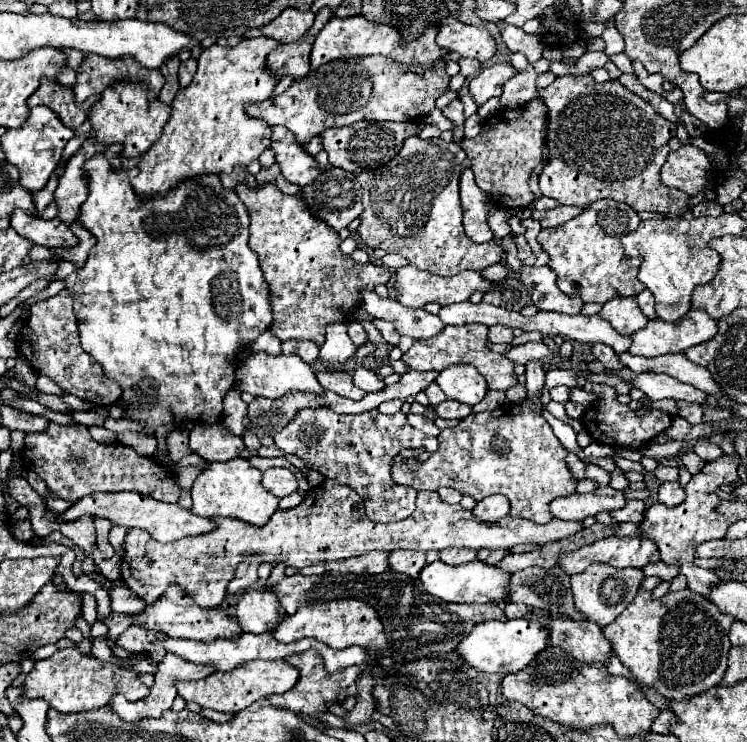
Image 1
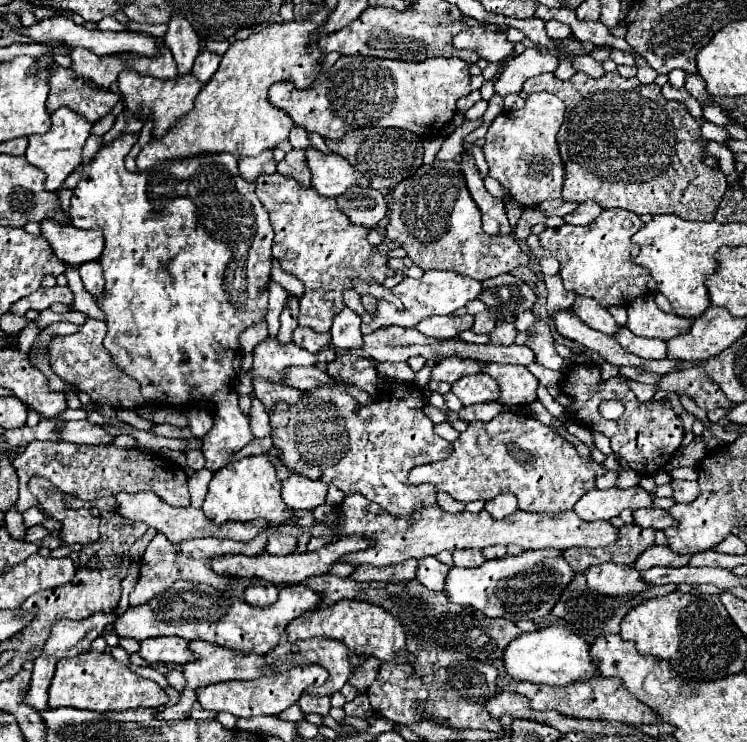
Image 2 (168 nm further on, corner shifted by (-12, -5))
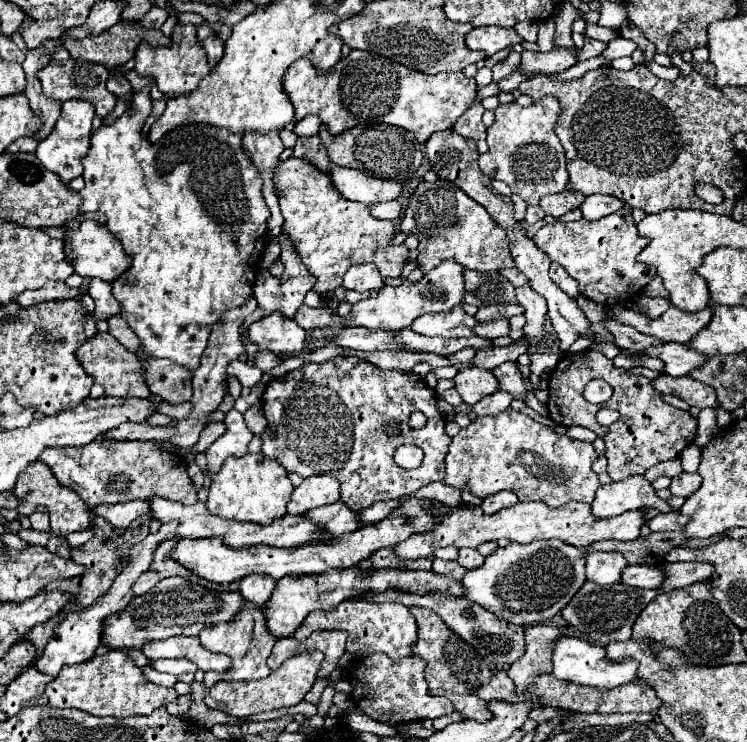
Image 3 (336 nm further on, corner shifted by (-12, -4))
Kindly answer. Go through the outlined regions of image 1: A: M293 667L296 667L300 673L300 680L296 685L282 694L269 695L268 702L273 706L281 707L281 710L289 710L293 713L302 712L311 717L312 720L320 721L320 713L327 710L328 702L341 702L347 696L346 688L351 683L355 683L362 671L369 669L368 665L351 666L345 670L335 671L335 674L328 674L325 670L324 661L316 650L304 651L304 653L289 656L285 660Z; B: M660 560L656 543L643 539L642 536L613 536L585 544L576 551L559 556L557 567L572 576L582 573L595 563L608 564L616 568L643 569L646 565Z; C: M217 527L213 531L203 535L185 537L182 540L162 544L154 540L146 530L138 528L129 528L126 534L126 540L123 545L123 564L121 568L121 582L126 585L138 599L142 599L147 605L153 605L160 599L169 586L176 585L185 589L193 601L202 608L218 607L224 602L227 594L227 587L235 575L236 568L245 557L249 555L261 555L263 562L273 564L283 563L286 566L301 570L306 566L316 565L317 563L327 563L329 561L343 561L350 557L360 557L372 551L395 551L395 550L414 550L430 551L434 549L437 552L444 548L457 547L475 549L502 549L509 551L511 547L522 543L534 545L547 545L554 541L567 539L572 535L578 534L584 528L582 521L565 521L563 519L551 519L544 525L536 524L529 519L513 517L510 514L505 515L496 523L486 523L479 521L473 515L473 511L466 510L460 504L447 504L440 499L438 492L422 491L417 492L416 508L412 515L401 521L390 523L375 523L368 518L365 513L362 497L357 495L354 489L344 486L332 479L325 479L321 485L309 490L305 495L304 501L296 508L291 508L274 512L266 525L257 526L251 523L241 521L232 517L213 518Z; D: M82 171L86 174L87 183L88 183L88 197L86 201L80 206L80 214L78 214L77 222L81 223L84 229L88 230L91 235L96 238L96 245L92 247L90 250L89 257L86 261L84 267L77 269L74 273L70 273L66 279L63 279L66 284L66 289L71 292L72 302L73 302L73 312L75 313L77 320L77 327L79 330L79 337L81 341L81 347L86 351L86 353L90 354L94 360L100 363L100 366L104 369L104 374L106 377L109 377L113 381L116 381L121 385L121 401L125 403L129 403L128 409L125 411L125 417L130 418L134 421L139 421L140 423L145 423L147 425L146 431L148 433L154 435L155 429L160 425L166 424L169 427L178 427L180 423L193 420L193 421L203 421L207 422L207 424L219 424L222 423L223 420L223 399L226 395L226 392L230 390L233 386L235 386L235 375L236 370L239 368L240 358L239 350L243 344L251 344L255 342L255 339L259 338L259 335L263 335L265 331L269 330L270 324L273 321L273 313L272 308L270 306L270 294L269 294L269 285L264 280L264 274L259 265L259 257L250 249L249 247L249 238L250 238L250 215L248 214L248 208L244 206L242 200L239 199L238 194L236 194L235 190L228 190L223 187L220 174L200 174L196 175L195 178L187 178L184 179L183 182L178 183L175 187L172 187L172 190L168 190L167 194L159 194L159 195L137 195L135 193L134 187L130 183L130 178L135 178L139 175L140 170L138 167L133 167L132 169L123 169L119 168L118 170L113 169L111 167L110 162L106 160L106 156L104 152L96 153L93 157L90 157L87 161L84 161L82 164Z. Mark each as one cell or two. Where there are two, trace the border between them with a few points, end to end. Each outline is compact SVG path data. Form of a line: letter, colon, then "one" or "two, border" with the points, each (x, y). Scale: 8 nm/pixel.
A: one
B: one
C: one
D: one

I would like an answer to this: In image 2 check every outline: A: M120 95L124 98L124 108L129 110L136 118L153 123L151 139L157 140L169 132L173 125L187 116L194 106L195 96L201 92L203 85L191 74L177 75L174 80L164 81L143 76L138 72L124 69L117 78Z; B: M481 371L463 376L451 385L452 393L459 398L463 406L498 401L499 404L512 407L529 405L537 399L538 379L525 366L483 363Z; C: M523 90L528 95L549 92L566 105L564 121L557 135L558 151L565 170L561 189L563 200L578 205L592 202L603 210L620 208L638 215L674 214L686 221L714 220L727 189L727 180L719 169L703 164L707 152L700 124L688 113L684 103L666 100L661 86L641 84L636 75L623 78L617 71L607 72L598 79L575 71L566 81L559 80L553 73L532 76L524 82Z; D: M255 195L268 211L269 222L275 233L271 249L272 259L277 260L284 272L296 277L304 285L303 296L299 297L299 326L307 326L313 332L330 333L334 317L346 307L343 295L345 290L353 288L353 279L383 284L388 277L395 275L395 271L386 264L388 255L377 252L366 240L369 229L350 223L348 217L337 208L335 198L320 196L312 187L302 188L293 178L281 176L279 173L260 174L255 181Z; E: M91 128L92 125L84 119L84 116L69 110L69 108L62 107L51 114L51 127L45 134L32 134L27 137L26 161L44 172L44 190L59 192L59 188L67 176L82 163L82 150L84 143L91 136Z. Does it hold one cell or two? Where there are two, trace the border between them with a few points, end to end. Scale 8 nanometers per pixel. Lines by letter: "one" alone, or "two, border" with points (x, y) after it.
A: one
B: two, border (482, 372), (487, 373), (497, 384), (499, 388), (498, 400)
C: one
D: one
E: one

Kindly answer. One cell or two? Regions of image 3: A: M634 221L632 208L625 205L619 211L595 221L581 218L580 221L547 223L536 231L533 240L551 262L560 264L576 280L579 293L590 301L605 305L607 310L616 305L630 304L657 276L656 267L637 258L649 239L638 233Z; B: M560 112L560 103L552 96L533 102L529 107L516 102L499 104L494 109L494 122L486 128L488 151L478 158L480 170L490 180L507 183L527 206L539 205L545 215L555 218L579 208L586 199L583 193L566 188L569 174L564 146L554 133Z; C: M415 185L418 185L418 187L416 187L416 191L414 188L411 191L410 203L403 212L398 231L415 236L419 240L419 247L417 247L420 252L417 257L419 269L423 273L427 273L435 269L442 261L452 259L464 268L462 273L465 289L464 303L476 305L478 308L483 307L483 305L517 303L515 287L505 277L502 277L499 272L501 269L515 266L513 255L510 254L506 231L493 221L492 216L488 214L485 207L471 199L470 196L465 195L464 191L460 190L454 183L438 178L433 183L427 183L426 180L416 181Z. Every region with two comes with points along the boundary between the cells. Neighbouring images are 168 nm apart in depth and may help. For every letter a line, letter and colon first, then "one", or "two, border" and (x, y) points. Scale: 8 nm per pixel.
A: one
B: two, border (566, 189), (545, 195), (538, 202), (539, 204)
C: two, border (464, 268), (472, 268), (483, 272), (490, 269), (498, 271)

